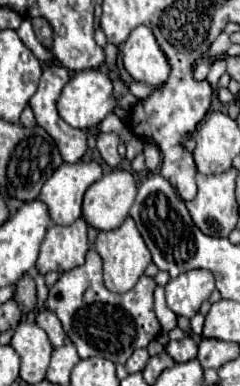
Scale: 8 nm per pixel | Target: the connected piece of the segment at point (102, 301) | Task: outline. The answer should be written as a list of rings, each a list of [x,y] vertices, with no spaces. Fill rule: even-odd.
[[[89,248],[83,266],[63,272],[49,290],[47,308],[61,320],[65,334],[75,344],[79,358],[101,356],[115,364],[125,364],[137,348],[147,348],[161,332],[161,324],[153,310],[155,280],[141,276],[139,282],[125,294],[113,294],[103,286],[101,256]]]

